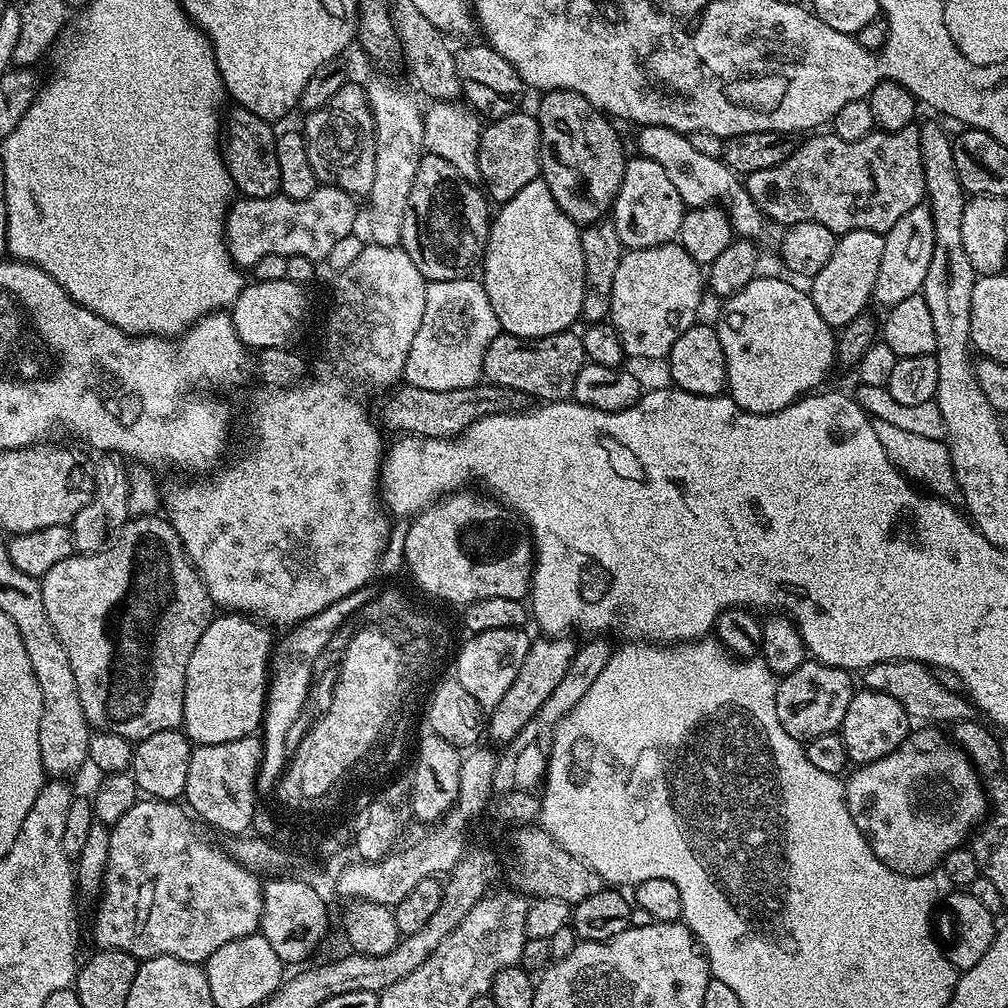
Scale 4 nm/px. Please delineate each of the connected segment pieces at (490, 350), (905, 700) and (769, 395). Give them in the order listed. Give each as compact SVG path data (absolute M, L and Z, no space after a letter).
M575 331L555 332L549 336L510 336L501 334L486 346L484 355L483 379L489 384L497 384L499 388L509 388L521 392L525 398L537 396L540 402L564 402L572 396L574 382L578 378L578 370L582 370L586 363L584 347L580 336Z
M887 660L886 662L878 662L874 666L863 669L862 676L864 676L864 682L862 682L864 688L878 690L882 694L890 694L890 698L898 698L898 702L902 702L906 714L913 721L940 722L936 720L948 720L947 722L955 722L969 719L969 717L973 715L973 705L969 703L959 691L956 691L957 693L951 692L951 690L940 681L943 679L941 679L933 669L929 668L927 664L919 664L913 660Z
M757 275L746 287L738 290L738 292L732 296L727 297L727 299L721 303L724 305L720 308L720 317L714 320L716 333L722 342L722 354L726 358L726 374L728 375L728 387L726 392L743 412L753 412L759 416L769 416L772 412L780 412L783 408L788 408L805 394L819 389L821 387L819 384L827 378L828 371L832 368L832 363L834 365L837 363L838 340L834 335L834 329L826 322L822 322L822 314L818 314L818 310L814 310L814 302L812 301L811 295L809 295L805 289L803 292L802 289L795 288L795 286L791 284L793 281L791 279L788 280L779 280L776 276Z

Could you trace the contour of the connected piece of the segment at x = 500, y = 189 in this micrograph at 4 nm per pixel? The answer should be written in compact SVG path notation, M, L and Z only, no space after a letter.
M517 110L483 125L478 142L479 183L493 205L505 204L540 174L540 127L531 111Z

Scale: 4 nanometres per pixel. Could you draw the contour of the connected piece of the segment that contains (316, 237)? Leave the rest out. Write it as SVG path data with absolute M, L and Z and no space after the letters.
M320 184L305 200L292 200L289 196L277 194L266 198L233 199L228 215L224 217L224 240L228 243L228 253L233 264L240 270L251 270L258 258L266 258L266 254L282 254L283 256L301 256L317 262L327 261L331 248L340 239L353 235L356 224L357 197L346 190L335 188L329 184Z

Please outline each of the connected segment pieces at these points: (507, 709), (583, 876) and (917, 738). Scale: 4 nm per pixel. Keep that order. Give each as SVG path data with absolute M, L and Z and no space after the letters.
M564 634L540 639L544 640L533 639L529 643L526 658L522 661L522 670L518 670L518 678L514 678L514 686L510 686L502 702L498 702L498 706L491 709L489 716L492 717L489 720L487 717L486 736L493 740L493 745L509 744L516 737L518 730L522 730L522 726L526 726L526 722L530 722L530 718L538 714L538 706L542 706L542 702L550 698L554 686L562 682L562 674L566 674L566 670L572 664L578 647L577 641L568 640L572 638Z
M520 826L512 836L512 861L507 861L506 876L513 889L529 898L562 898L562 902L573 905L598 894L606 881L586 862L574 858L543 826Z
M920 726L917 730L909 731L907 738L898 745L886 758L878 758L869 764L862 764L851 769L852 777L847 777L844 786L844 801L850 810L850 818L858 826L858 830L868 839L868 844L872 848L872 853L886 866L890 866L895 872L902 872L910 876L922 876L931 873L932 867L939 865L944 856L950 854L954 849L961 847L973 835L974 829L985 819L990 808L990 801L986 795L986 789L980 779L979 772L976 771L975 764L969 760L968 755L953 744L947 735L939 732L936 726Z

